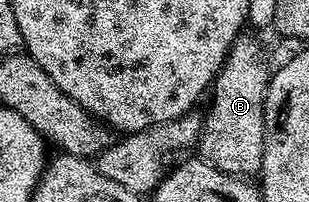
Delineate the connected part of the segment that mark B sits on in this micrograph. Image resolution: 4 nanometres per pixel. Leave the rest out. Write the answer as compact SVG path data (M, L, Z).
M247 33L240 34L227 54L227 60L219 71L209 91L211 104L207 107L207 115L202 116L203 129L199 132L197 151L207 163L212 163L221 173L229 173L240 177L255 177L263 170L265 157L265 97L269 82L269 67L263 60L263 47Z

